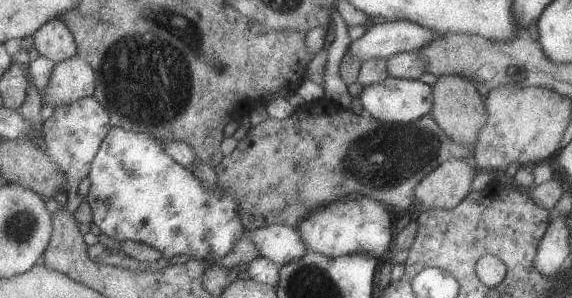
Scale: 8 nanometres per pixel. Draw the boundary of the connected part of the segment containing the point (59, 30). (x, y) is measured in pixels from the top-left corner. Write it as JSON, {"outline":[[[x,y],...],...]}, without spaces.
{"outline":[[[59,16],[39,29],[33,39],[33,46],[38,50],[39,56],[49,58],[55,64],[77,56],[75,35],[71,32],[70,26],[67,26]]]}

